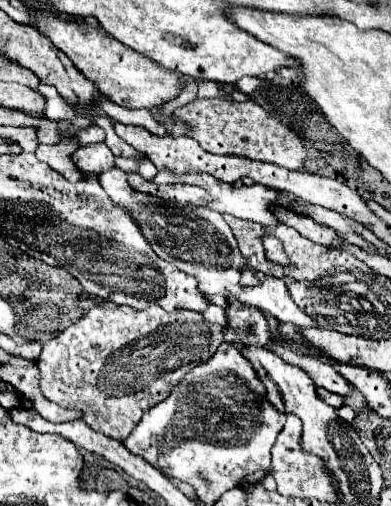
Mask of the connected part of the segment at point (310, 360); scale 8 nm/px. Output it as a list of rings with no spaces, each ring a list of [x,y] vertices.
[[[270,340],[268,346],[284,362],[294,364],[294,366],[300,366],[312,378],[312,382],[316,386],[322,386],[322,388],[326,388],[326,390],[330,390],[334,394],[340,394],[340,396],[348,396],[350,394],[350,390],[352,390],[350,384],[328,362],[324,362],[324,358],[318,358],[314,354],[304,354],[302,350],[284,348],[284,346],[280,346],[274,340]]]

